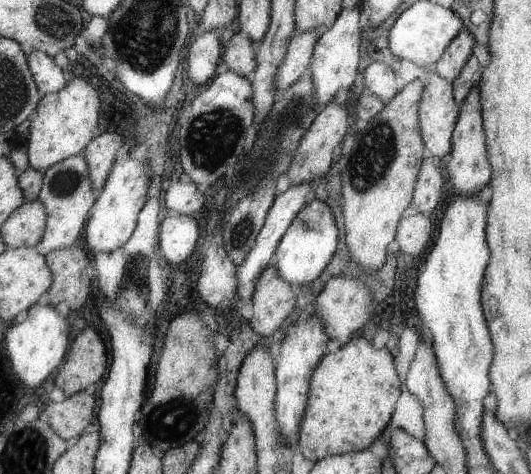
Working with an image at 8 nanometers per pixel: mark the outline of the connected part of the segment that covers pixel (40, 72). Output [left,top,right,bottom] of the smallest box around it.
[28,51,66,94]

